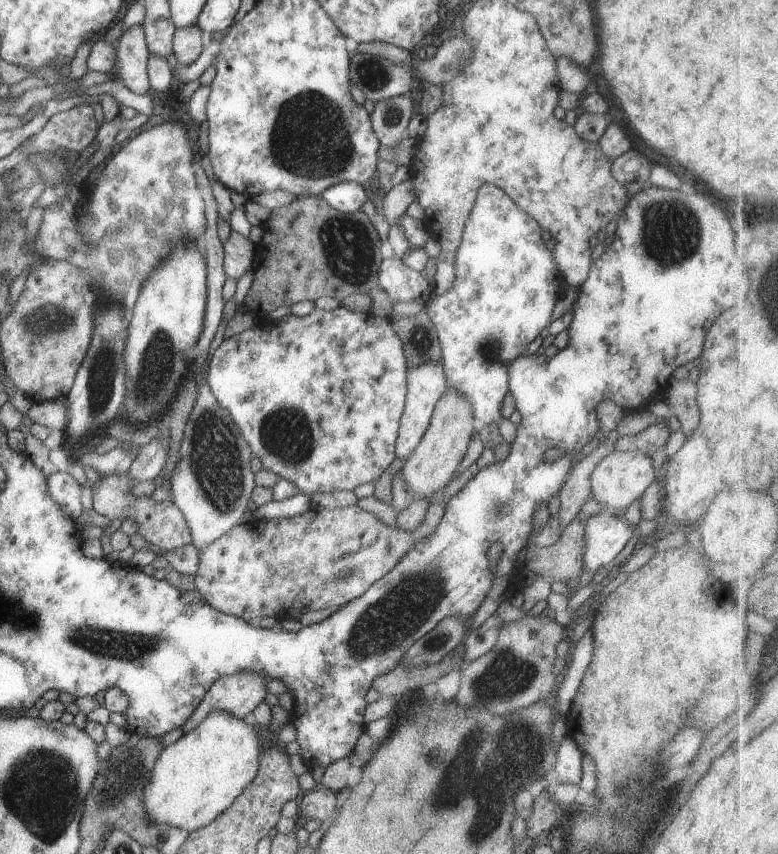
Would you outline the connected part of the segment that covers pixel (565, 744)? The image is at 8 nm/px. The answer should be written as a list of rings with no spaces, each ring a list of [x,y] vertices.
[[[566,734],[558,745],[553,771],[563,783],[578,785],[582,778],[583,750],[570,734]]]

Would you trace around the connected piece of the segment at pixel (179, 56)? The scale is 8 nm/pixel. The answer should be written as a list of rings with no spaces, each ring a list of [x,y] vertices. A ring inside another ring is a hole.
[[[197,24],[175,29],[173,54],[177,64],[192,64],[203,51],[207,36]]]

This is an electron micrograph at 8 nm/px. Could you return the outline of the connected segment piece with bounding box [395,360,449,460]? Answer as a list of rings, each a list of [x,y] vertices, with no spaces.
[[[422,361],[420,364],[407,368],[407,399],[400,419],[399,433],[397,436],[395,453],[398,457],[406,460],[428,428],[434,407],[440,397],[449,387],[442,361]]]

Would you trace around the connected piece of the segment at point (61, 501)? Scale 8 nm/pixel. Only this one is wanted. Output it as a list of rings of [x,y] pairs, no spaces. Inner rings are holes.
[[[67,472],[52,473],[47,477],[51,497],[62,507],[64,514],[74,522],[83,511],[81,486],[75,477]]]

